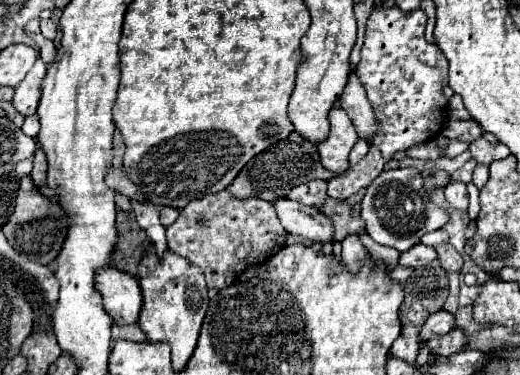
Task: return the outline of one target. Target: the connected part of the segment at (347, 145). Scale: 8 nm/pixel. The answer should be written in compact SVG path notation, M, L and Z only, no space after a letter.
M333 107L329 111L329 123L331 131L327 139L317 145L323 167L329 167L329 151L351 151L359 139L355 127L351 125L351 119L347 117L347 113L343 113L341 107Z

